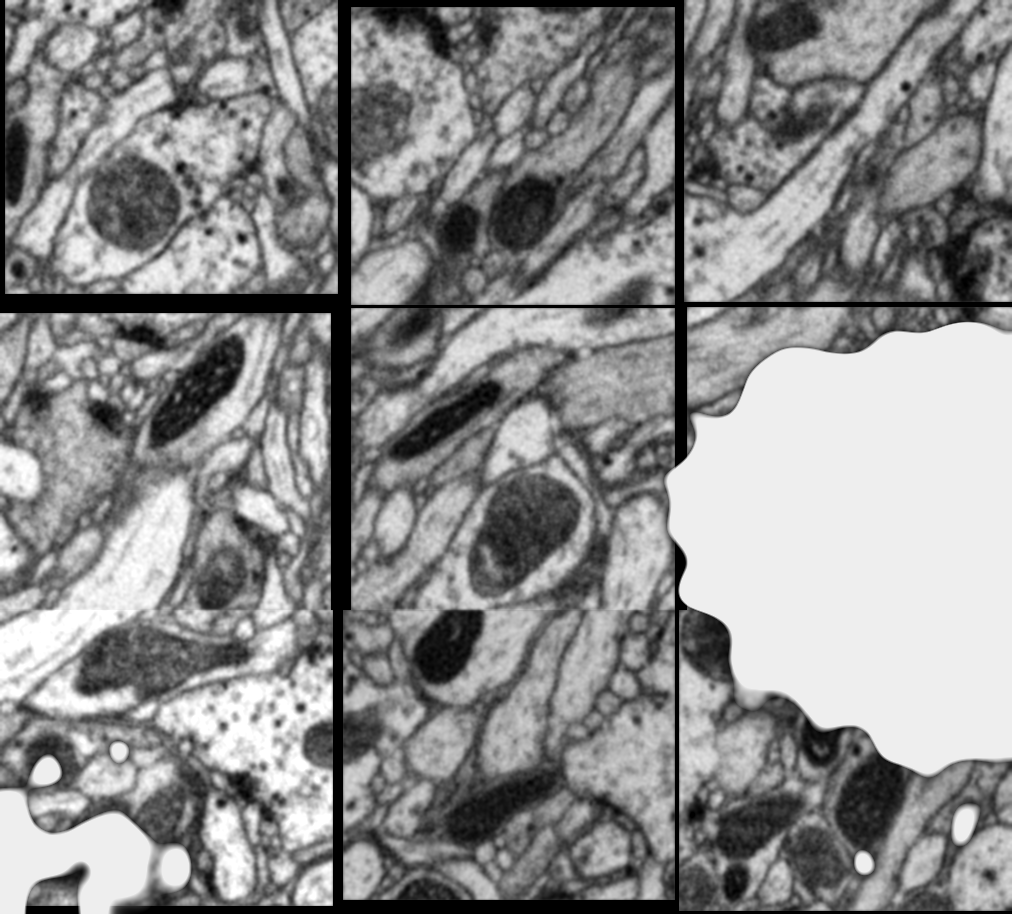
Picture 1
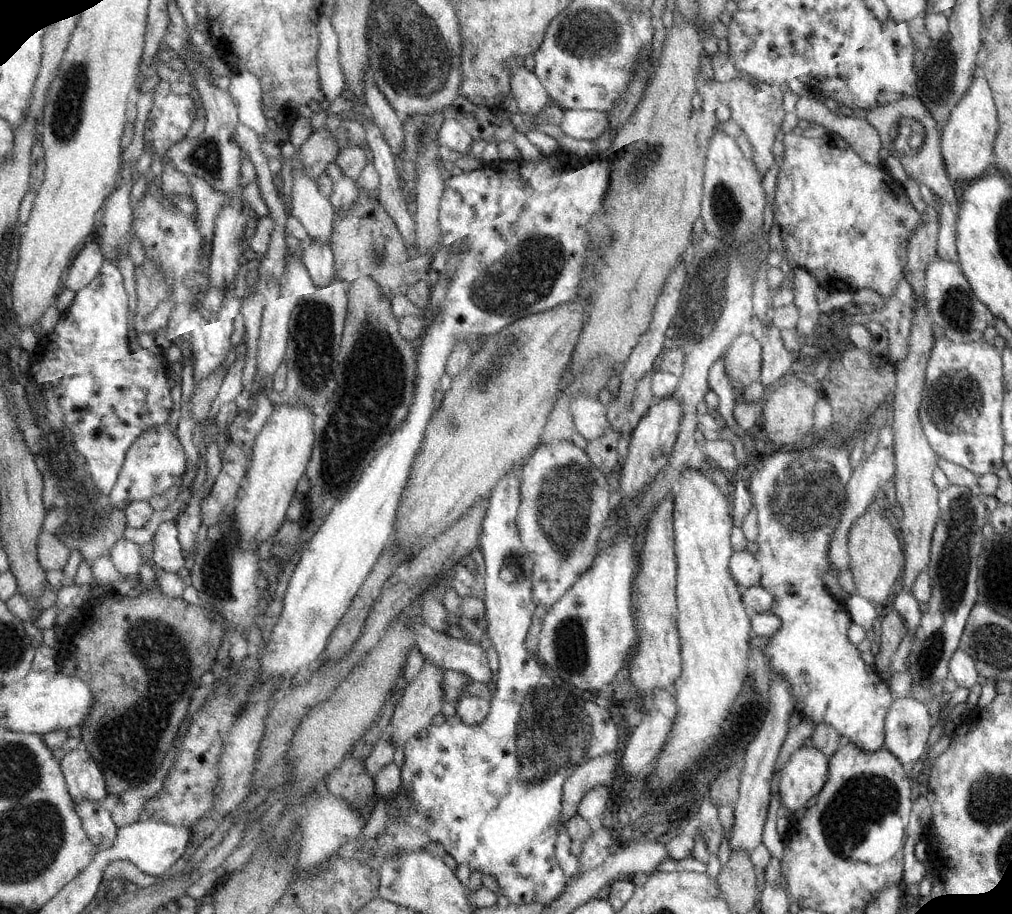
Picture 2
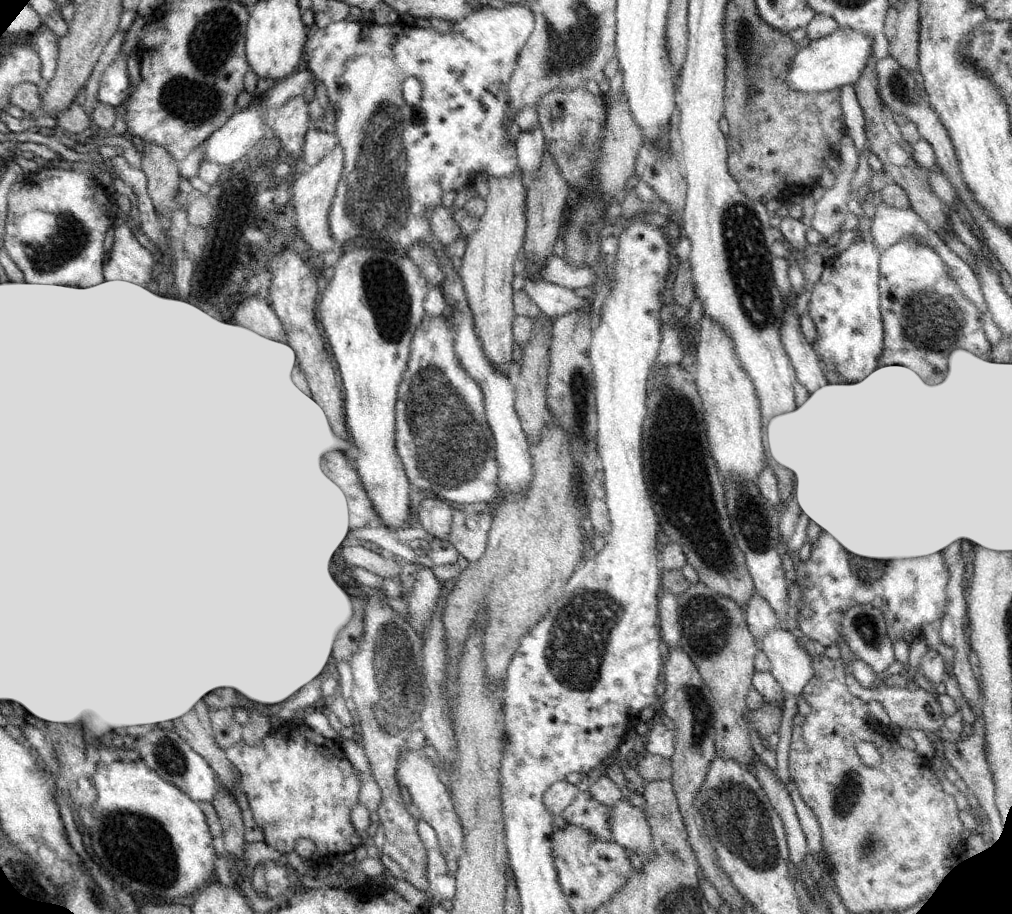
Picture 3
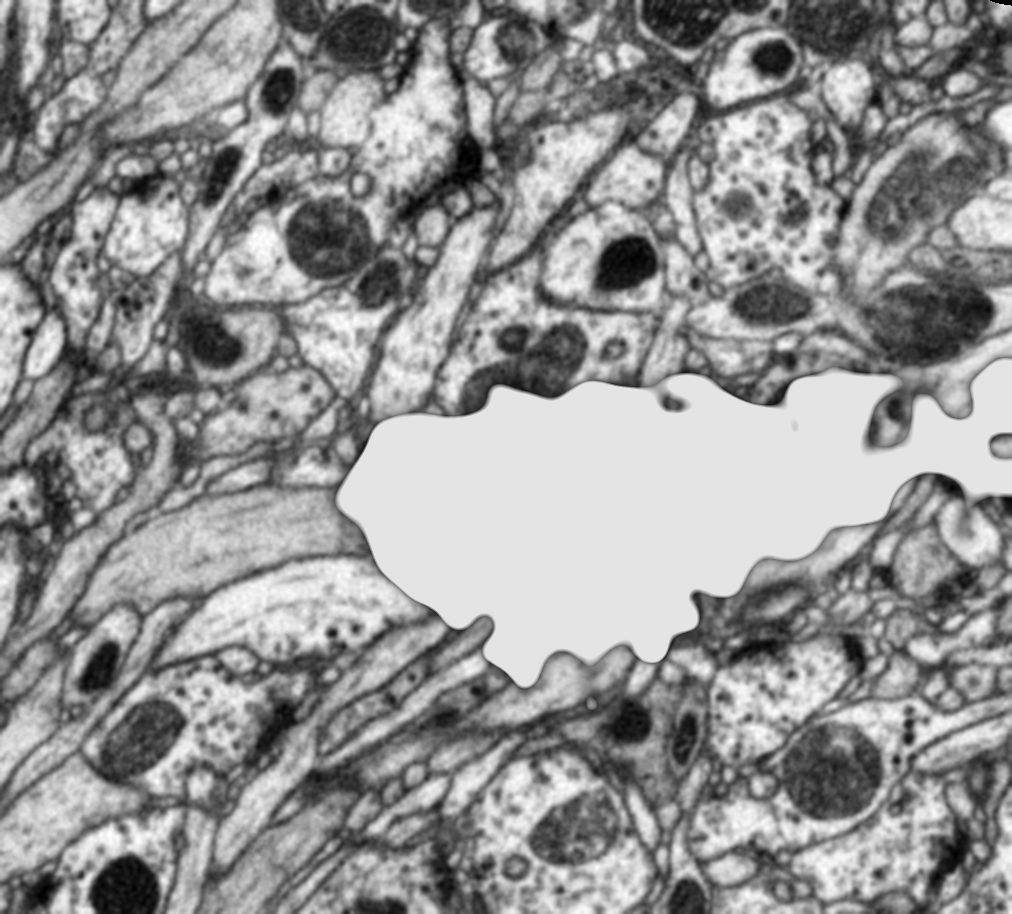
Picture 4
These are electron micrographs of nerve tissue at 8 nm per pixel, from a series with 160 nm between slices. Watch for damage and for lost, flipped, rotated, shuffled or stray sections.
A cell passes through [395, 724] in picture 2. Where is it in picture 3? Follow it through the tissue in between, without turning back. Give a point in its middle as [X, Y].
[486, 269]

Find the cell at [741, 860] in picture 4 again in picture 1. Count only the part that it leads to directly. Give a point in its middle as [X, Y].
[229, 77]

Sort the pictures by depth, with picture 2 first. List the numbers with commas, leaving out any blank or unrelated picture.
2, 3, 1, 4

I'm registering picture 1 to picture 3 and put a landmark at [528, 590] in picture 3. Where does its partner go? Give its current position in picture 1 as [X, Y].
[606, 373]

